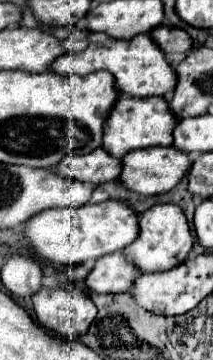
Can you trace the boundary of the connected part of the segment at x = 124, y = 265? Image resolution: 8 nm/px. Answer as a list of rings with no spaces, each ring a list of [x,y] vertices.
[[[116,251],[100,257],[84,283],[94,293],[124,293],[130,291],[136,273],[136,267],[132,267],[130,261],[124,259],[124,253]]]

